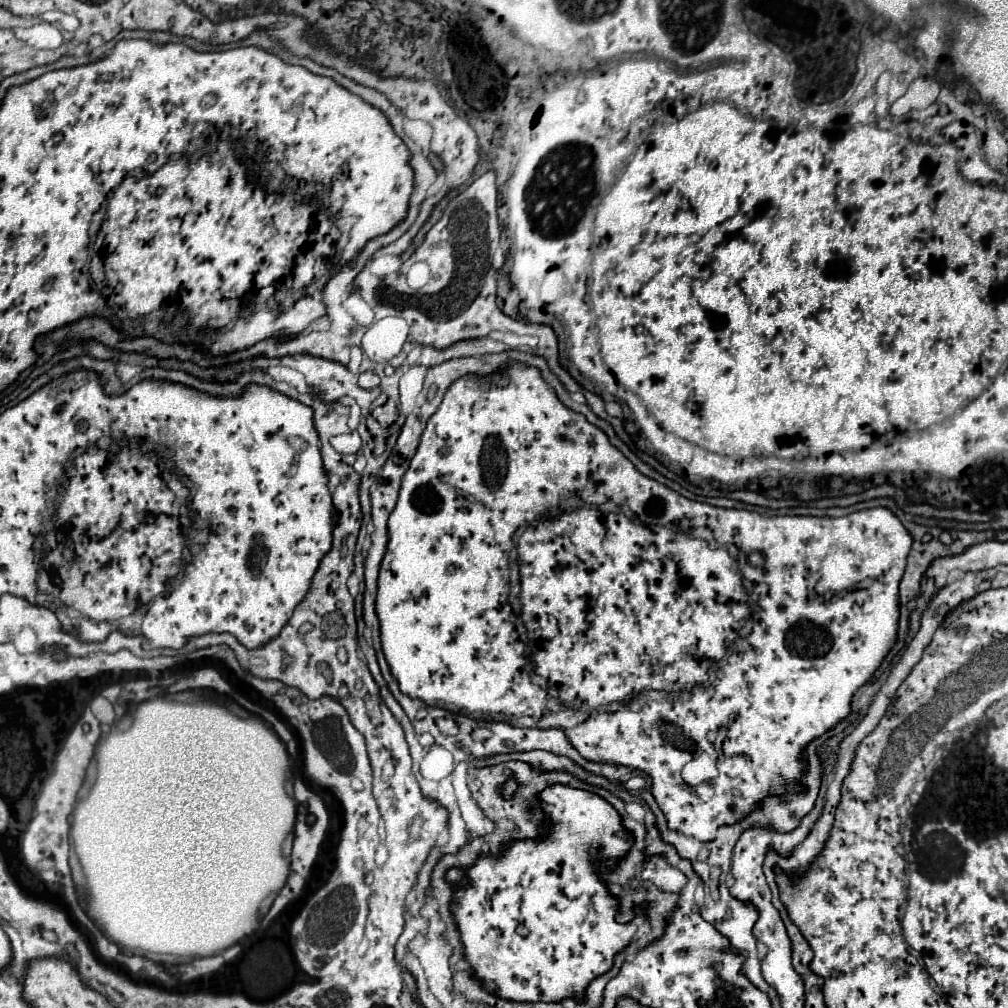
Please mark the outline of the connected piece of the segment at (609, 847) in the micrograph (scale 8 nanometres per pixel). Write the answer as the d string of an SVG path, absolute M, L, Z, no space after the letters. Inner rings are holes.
M553 784L553 786L547 786L543 792L539 792L539 804L541 804L541 810L545 816L545 822L547 822L547 836L537 836L533 840L511 840L507 844L507 848L501 852L501 854L481 854L473 866L469 866L467 870L463 868L449 868L447 874L445 874L445 880L447 884L451 884L453 888L453 900L451 900L451 914L455 918L455 924L457 924L457 930L459 930L459 936L461 936L461 944L465 948L465 960L469 964L469 968L473 968L473 972L477 972L477 976L481 976L481 984L489 984L489 982L495 982L495 996L501 996L503 1000L513 1000L513 1002L561 1002L565 998L573 998L575 1002L583 1002L585 998L585 992L587 992L587 986L591 984L591 980L595 980L597 976L605 974L611 970L613 966L613 960L615 956L625 950L631 940L635 938L639 926L647 924L647 904L639 904L635 908L635 918L631 922L617 922L615 916L621 912L619 908L619 898L607 888L607 884L601 880L601 874L603 872L611 872L615 870L625 858L627 858L627 852L631 850L633 846L633 840L629 836L629 832L623 828L623 822L621 822L621 814L613 808L613 804L609 804L605 798L601 798L599 794L593 794L589 790L579 790L579 788L571 788L567 784ZM463 876L469 878L467 886L459 886Z

